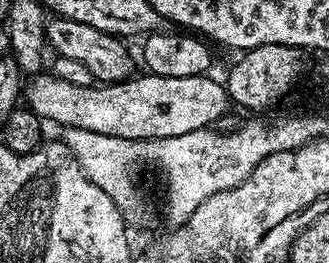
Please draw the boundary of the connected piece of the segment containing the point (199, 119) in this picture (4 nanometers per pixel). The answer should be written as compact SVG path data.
M40 72L30 79L31 82L25 86L25 102L28 107L35 113L39 119L46 120L48 123L56 122L62 128L70 128L73 130L88 130L89 132L97 132L105 136L117 136L118 138L128 138L129 140L137 140L138 142L147 142L151 138L168 138L169 136L185 136L185 132L197 132L205 130L216 125L215 122L229 107L229 99L227 97L227 87L222 81L214 82L211 76L204 77L202 80L176 80L173 78L162 78L150 72L143 72L143 75L132 76L124 81L114 84L92 84L90 86L82 86L81 84L69 84L69 80L61 80L54 72Z

